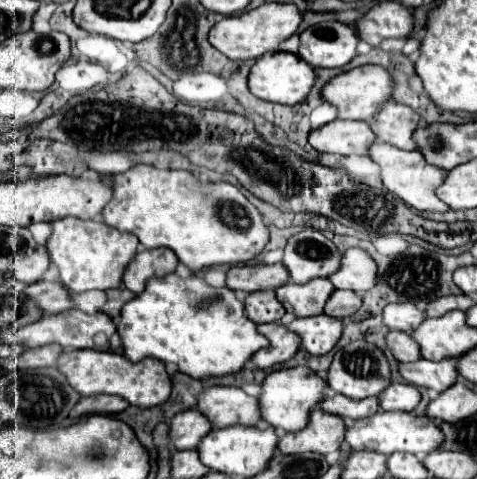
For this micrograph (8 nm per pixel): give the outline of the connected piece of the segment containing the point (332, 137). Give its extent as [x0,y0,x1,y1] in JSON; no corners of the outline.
[308,119,372,155]

